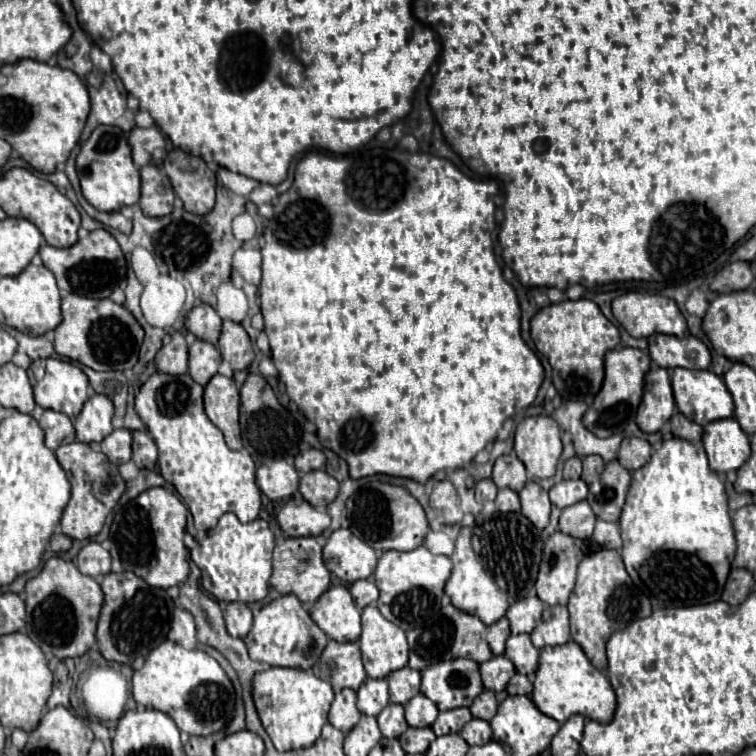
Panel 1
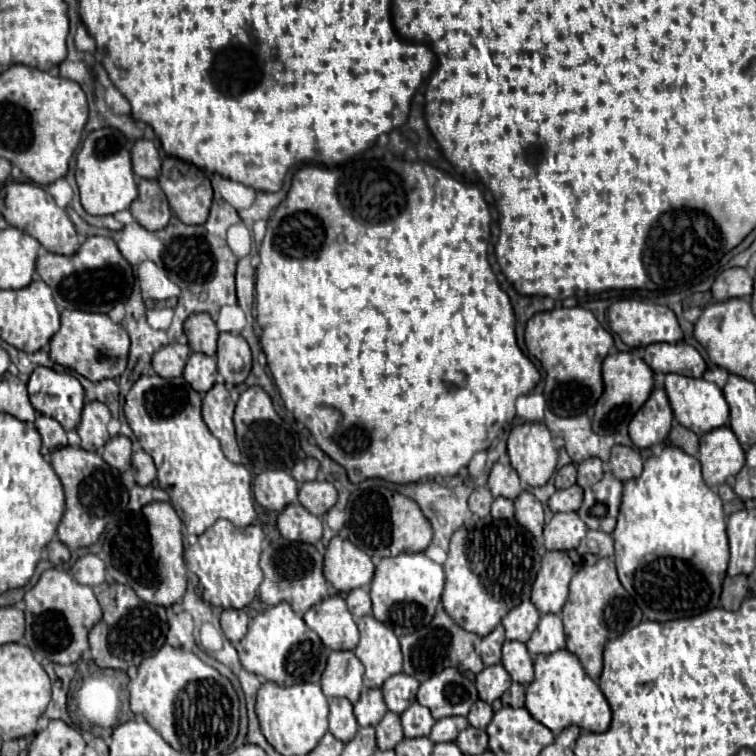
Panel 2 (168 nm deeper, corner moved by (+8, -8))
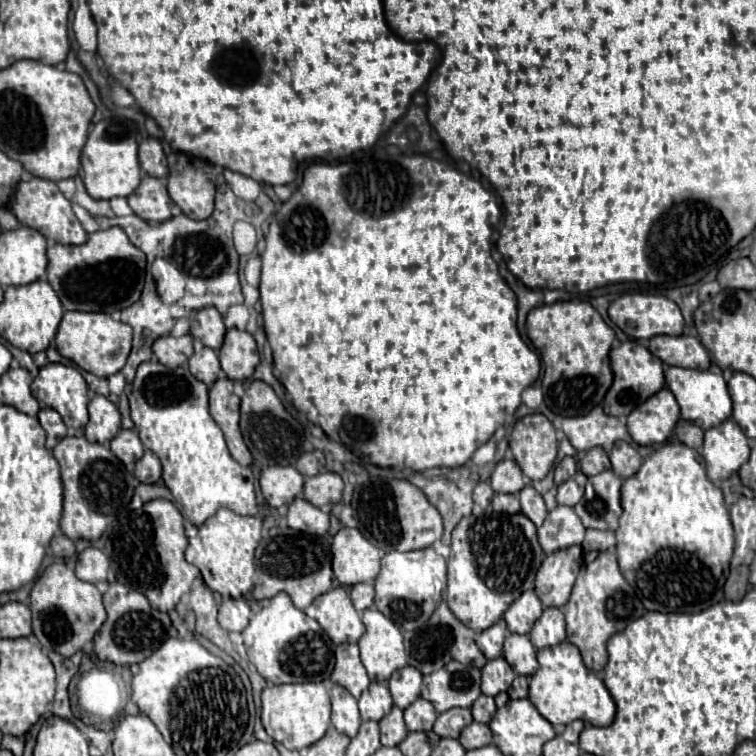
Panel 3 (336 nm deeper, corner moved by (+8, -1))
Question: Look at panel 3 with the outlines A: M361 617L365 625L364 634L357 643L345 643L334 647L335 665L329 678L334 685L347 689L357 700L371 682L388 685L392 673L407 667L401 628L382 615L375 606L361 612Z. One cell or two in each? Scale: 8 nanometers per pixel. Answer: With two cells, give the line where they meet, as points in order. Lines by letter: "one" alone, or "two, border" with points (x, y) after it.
A: two, border (357, 643), (359, 657), (370, 682)

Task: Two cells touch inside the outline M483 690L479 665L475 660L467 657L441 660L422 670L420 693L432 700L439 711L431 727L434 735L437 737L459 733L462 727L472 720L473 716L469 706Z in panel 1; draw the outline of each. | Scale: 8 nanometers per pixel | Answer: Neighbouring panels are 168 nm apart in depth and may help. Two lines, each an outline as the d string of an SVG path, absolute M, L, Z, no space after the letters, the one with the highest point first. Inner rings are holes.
M467 657L441 660L421 671L420 693L432 700L438 711L469 707L483 690L479 665Z
M469 707L453 708L453 710L439 711L436 720L432 724L434 735L445 736L456 734L462 730L473 716Z

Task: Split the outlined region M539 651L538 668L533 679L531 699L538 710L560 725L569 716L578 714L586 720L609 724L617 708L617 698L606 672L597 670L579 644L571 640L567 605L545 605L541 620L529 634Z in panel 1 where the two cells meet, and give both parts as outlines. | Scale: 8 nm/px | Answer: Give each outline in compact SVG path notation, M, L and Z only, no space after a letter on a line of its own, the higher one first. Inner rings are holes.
M545 605L541 620L534 630L529 634L532 645L537 650L544 646L556 646L566 644L571 639L569 629L569 611L567 605Z
M569 640L566 644L544 646L539 650L538 668L532 681L531 699L538 710L560 725L569 716L578 714L586 720L609 724L617 708L617 698L606 672L597 670L579 644Z

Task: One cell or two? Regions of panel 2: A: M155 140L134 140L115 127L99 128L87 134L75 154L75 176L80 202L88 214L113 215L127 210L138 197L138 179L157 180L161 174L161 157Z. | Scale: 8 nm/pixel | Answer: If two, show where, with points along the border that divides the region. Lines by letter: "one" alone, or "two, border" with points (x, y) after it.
A: two, border (132, 142), (130, 160), (133, 174), (138, 178)

